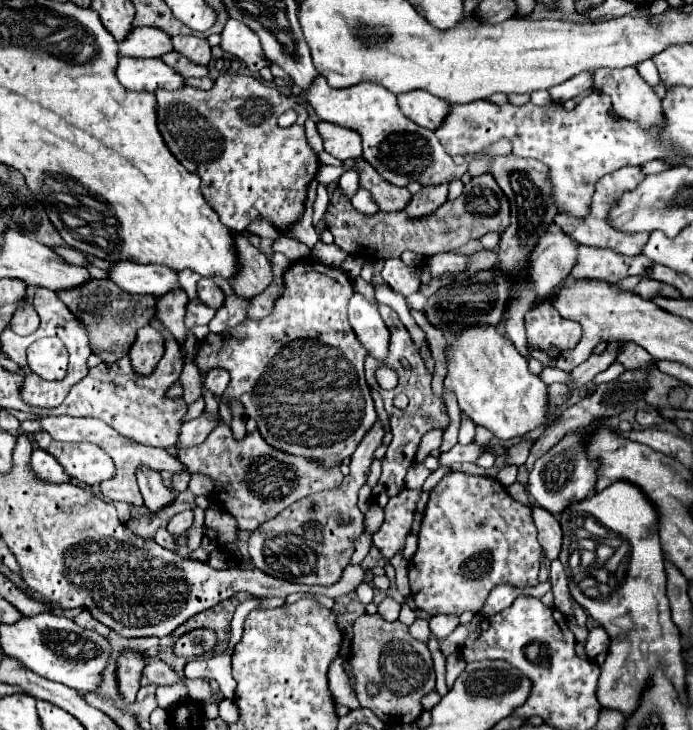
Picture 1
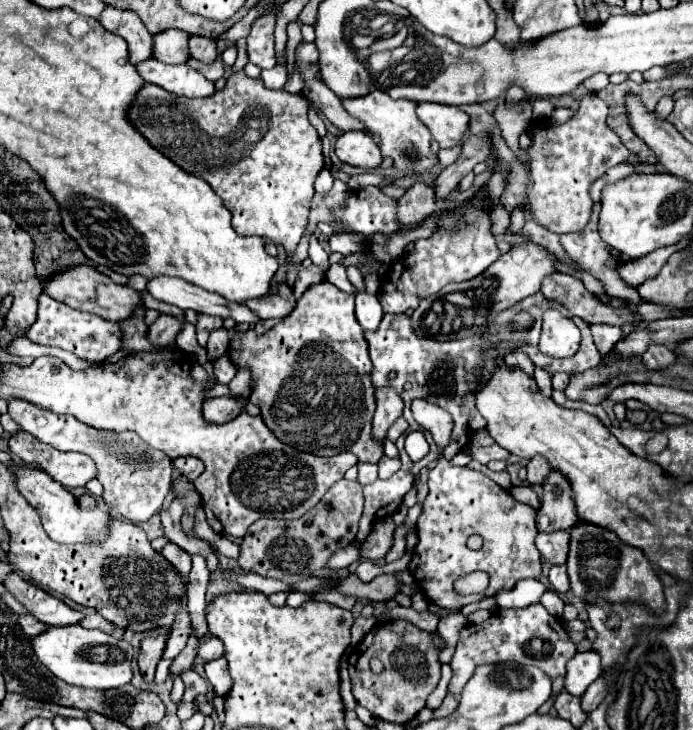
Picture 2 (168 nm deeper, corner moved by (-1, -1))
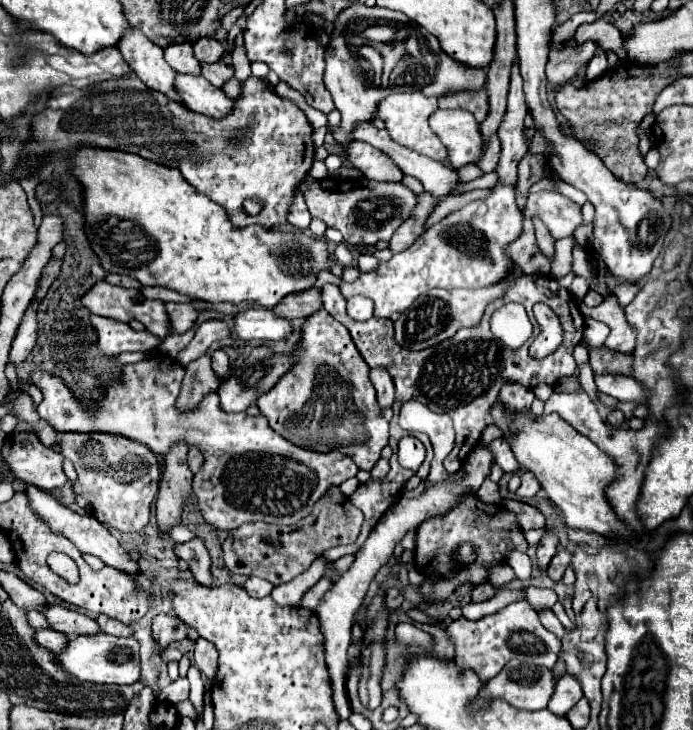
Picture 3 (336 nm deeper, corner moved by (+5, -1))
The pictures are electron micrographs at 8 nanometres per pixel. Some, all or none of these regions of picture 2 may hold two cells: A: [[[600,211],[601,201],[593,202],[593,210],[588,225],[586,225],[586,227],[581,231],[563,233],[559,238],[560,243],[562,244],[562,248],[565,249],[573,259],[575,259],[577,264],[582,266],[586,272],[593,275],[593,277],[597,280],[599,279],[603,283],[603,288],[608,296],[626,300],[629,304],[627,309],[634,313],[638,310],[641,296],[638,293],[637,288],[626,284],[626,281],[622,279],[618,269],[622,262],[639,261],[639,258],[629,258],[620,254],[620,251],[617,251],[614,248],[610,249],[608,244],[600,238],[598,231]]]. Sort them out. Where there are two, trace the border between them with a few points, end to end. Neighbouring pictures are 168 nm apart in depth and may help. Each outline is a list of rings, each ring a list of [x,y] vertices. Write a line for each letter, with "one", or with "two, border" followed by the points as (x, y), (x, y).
A: one

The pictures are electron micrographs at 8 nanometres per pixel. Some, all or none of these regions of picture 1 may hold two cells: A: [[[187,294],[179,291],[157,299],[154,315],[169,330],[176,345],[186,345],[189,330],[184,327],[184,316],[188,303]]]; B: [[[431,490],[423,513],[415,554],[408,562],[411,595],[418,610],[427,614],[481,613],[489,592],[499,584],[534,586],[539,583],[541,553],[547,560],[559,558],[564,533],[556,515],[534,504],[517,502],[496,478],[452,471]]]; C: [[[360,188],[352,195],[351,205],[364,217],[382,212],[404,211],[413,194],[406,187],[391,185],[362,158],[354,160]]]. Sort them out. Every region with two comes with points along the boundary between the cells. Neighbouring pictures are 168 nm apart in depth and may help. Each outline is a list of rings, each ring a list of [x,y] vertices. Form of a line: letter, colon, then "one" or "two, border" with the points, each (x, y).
A: one
B: two, border (532, 504), (531, 517), (537, 531), (538, 542), (543, 551)
C: two, border (360, 187), (363, 187), (372, 195), (380, 210)

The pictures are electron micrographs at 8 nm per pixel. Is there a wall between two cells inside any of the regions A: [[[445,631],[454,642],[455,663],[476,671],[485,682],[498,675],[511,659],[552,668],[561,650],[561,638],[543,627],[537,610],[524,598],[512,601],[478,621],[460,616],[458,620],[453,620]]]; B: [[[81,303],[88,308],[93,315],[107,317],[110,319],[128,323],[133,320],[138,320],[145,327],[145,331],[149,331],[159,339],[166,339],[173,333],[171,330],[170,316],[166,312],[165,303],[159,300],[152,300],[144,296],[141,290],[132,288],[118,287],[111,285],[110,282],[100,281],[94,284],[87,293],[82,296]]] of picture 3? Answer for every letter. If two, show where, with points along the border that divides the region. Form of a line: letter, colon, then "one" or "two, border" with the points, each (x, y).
A: one
B: one

